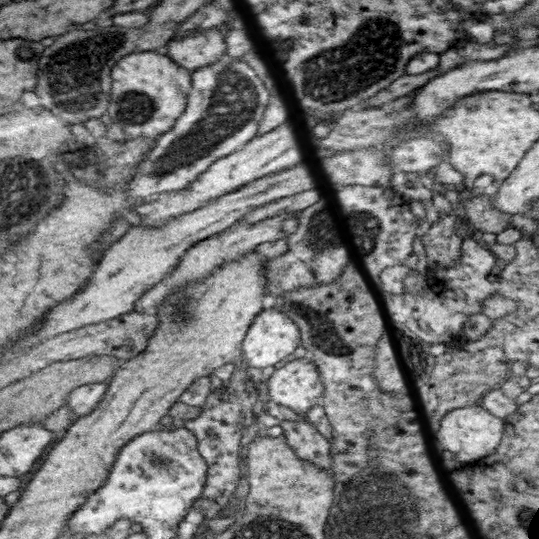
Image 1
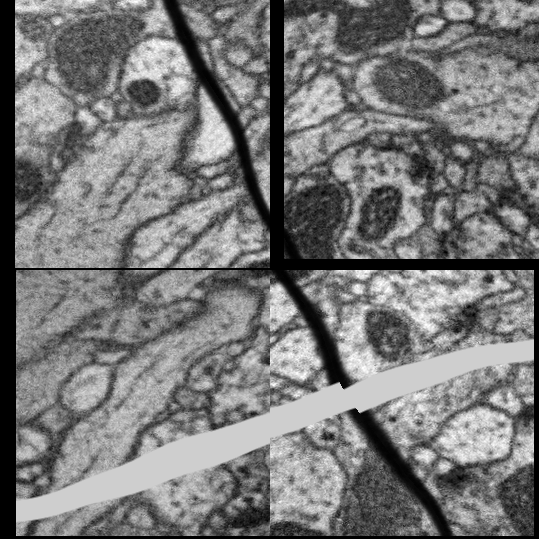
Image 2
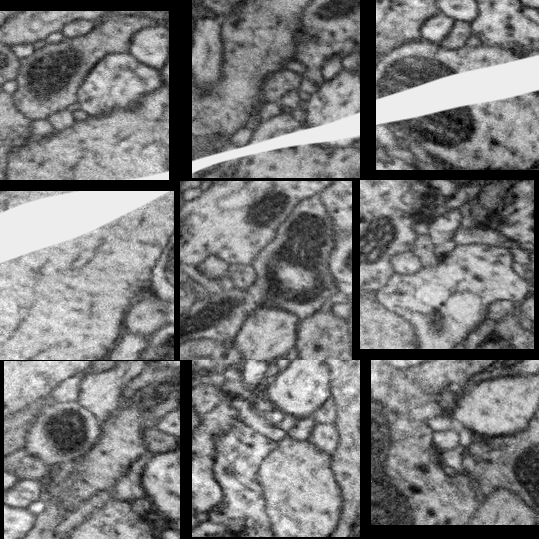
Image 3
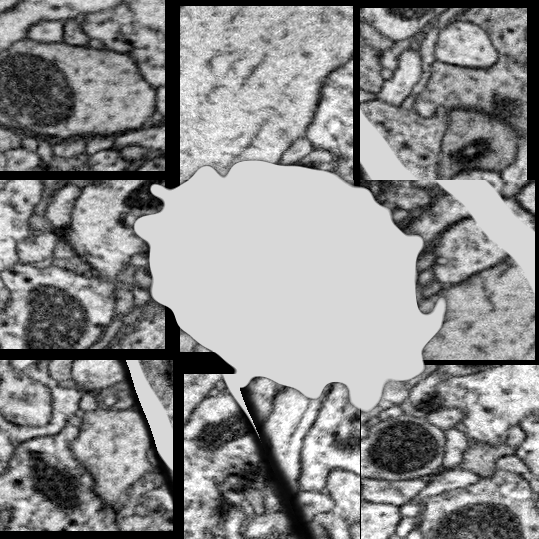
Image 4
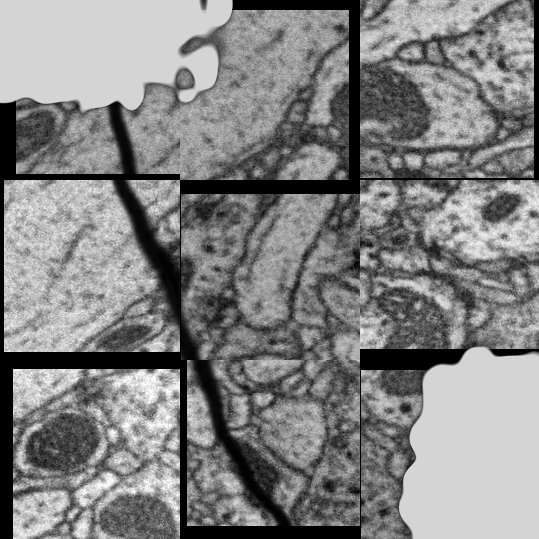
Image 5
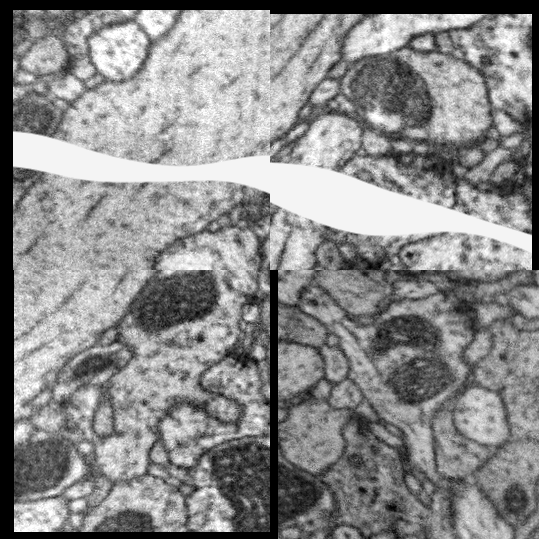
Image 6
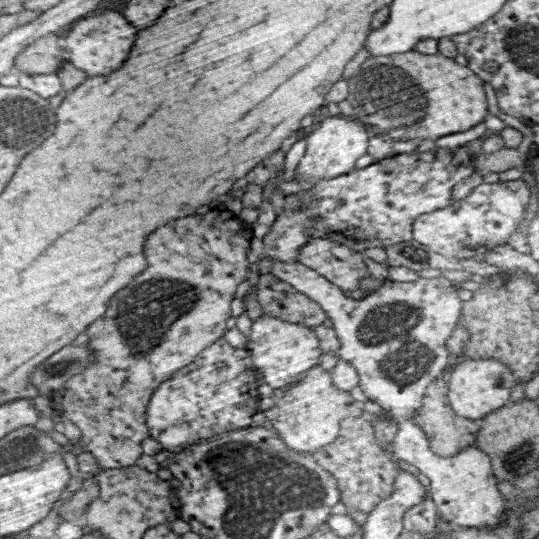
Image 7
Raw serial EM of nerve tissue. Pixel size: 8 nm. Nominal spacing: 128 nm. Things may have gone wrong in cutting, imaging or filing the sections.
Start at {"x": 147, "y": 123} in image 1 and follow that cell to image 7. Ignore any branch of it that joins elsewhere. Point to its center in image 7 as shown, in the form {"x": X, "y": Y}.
{"x": 99, "y": 45}

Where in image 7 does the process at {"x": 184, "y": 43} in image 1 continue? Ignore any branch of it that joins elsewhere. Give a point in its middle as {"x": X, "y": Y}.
{"x": 146, "y": 8}

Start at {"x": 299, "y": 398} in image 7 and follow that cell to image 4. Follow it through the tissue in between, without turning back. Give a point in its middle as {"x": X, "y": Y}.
{"x": 117, "y": 442}

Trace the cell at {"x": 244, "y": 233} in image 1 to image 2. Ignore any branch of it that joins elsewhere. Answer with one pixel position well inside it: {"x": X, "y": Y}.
{"x": 213, "y": 253}

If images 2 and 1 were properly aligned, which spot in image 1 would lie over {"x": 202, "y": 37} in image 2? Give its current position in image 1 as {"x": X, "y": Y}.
{"x": 227, "y": 24}

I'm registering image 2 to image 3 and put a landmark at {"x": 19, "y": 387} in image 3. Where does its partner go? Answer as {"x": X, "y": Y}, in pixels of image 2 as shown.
{"x": 31, "y": 352}

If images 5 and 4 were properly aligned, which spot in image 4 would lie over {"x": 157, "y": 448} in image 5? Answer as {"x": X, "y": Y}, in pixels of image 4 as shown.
{"x": 498, "y": 453}

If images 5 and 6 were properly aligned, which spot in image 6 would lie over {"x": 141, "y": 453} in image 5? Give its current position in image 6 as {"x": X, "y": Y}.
{"x": 124, "y": 465}

